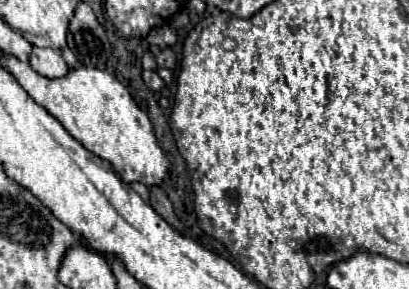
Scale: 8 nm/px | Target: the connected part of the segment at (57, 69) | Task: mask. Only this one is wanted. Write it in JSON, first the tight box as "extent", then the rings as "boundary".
{"extent":[30,47,68,77],"boundary":[[[32,47],[30,67],[44,77],[64,77],[64,73],[68,73],[68,65],[64,63],[60,51],[50,47]]]}

